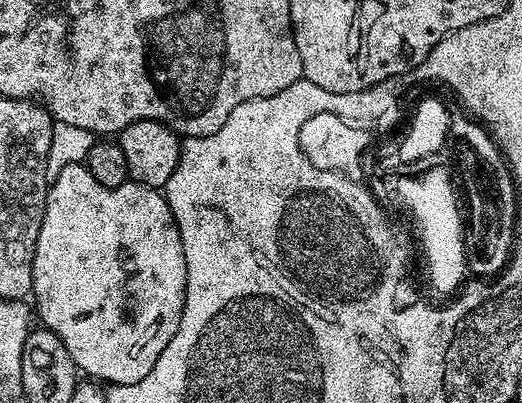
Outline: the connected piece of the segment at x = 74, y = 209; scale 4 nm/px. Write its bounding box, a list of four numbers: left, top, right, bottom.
[32,162,186,386]

